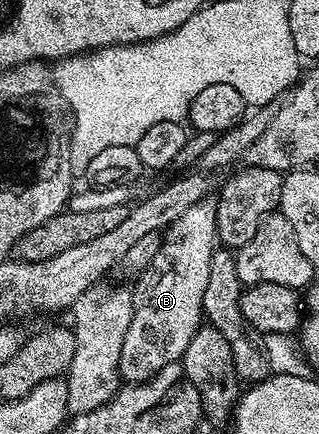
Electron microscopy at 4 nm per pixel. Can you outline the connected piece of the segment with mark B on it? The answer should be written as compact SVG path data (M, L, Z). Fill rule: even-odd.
M214 195L206 196L201 202L189 206L177 222L173 222L162 233L161 250L149 262L147 267L138 273L139 281L133 284L133 322L129 322L129 330L125 334L125 346L121 346L120 377L126 383L140 384L151 380L165 366L182 361L185 350L204 323L203 303L205 302L205 286L209 282L209 262L213 262L213 254L217 247L217 206L218 199Z

